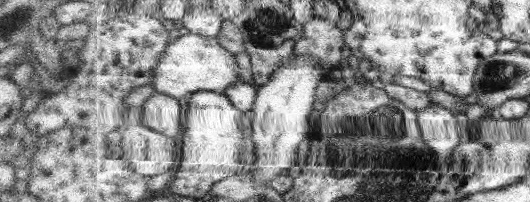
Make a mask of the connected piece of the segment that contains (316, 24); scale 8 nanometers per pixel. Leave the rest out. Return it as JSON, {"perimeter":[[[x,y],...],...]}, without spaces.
{"perimeter":[[[314,17],[303,25],[303,37],[295,41],[296,55],[310,55],[320,61],[324,71],[338,70],[344,59],[344,33],[336,23]]]}

